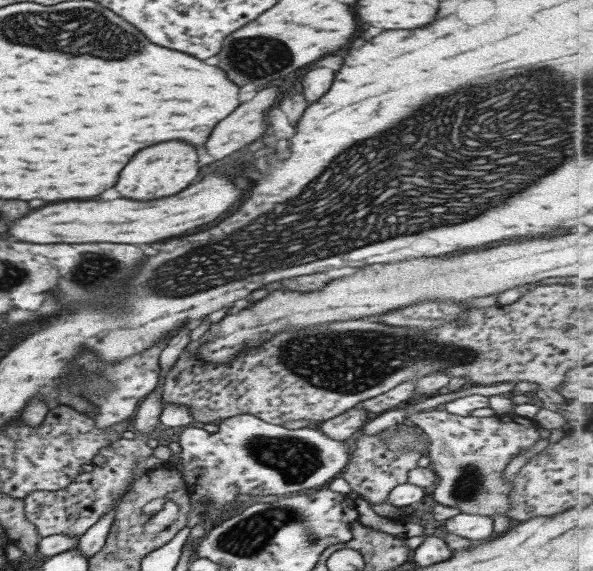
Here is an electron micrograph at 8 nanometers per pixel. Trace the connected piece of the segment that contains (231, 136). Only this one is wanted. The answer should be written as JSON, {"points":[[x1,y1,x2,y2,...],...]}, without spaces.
{"points":[[268,87,254,95,254,99,238,105,228,117,224,117,214,129,212,137,206,139,206,153,218,161,232,151,252,143,264,131,264,113,274,105,276,89]]}

